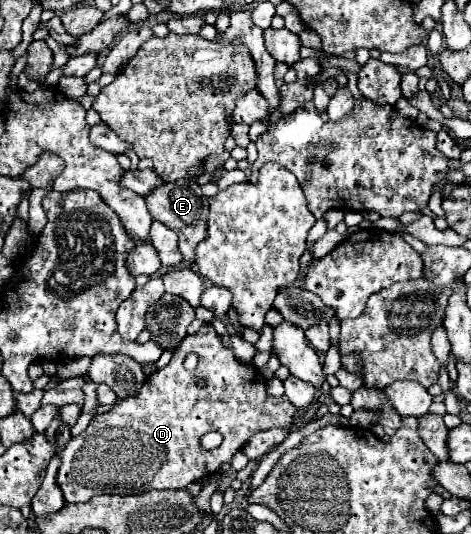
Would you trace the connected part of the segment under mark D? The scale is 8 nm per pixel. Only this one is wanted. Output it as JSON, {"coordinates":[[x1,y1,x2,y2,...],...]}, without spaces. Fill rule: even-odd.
{"coordinates":[[203,324,197,334,187,336,183,344,179,344,173,360,165,368,151,374,135,396,121,400,105,414,97,414,85,432,71,438,63,446,59,452,61,466,57,472,57,482,65,502,85,502,97,494,141,494,153,488,187,488,191,482,199,482,215,474,221,464,229,462,255,432,269,430,273,426,291,426,295,412,297,410,287,396,269,396,265,392,265,378,261,378,257,368,239,362,233,350,221,344,215,328,211,324],[187,354,199,356,195,372,183,368],[197,376,207,380,205,388,195,384],[207,432,219,432,223,436,223,444,213,450,201,448,201,436]]}

